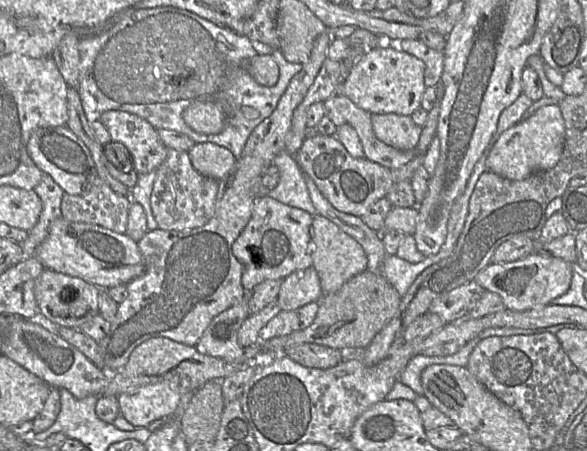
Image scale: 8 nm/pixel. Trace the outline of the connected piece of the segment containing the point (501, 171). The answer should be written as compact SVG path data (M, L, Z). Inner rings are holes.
M558 104L539 108L532 116L505 130L486 161L487 170L511 180L553 168L559 162L565 142L565 124Z

